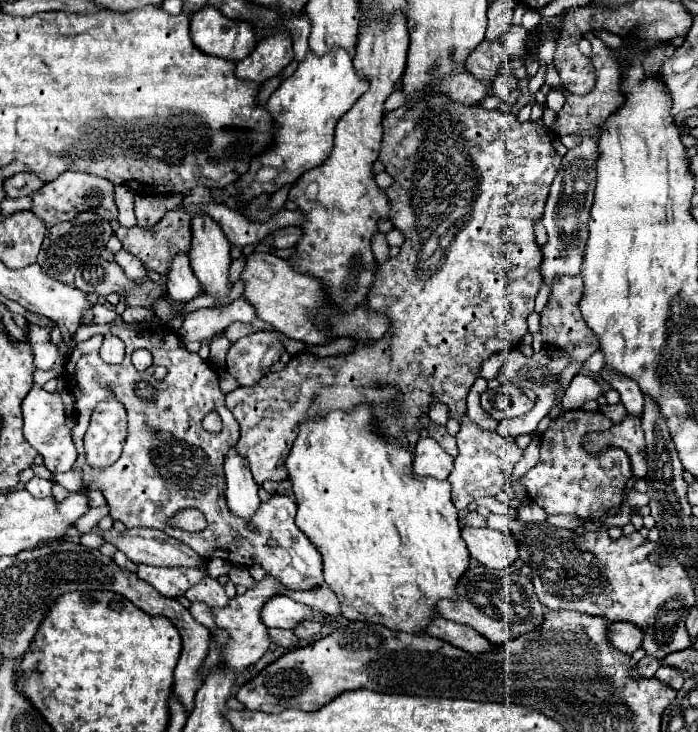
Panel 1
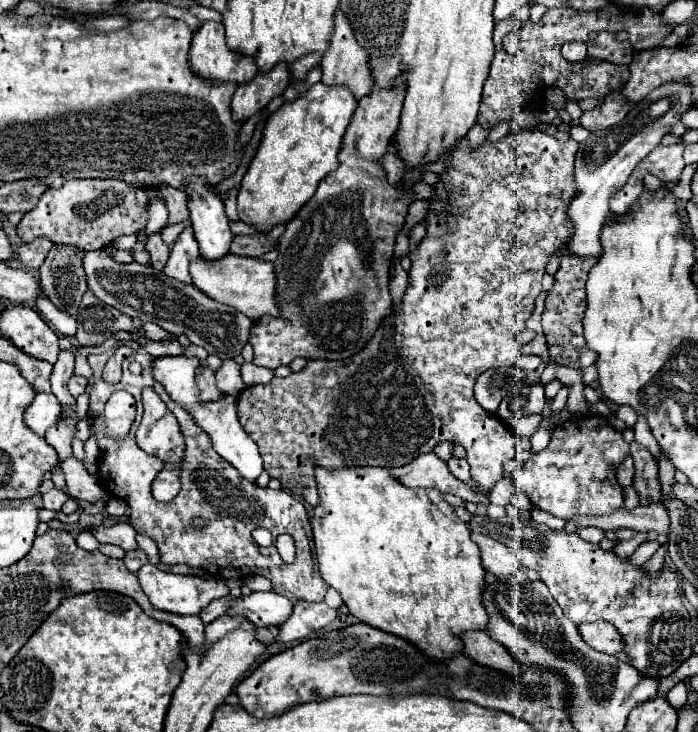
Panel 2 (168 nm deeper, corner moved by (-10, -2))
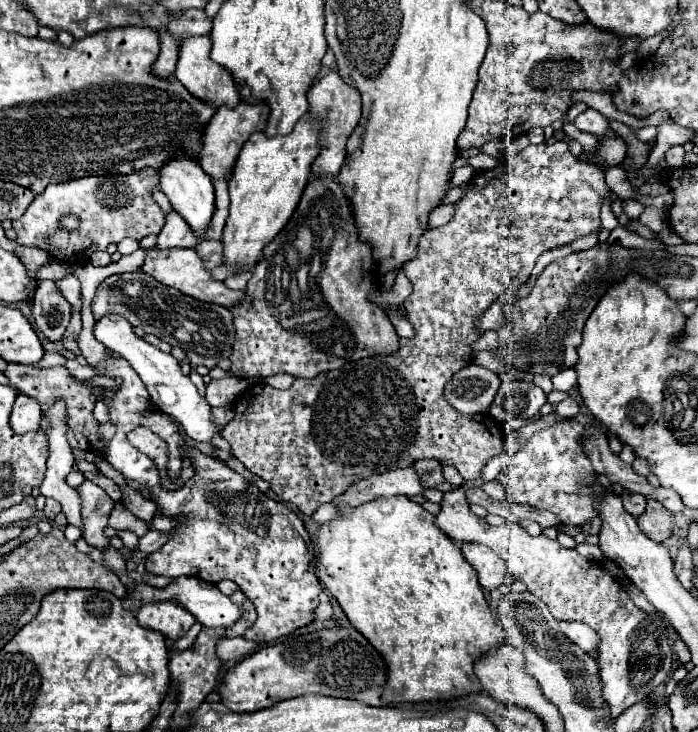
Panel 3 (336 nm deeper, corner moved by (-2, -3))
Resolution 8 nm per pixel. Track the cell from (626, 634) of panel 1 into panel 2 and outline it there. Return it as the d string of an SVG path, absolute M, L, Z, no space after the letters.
M594 621L594 623L584 623L578 627L582 639L596 651L608 653L608 655L618 655L624 651L624 637L620 631L606 621Z

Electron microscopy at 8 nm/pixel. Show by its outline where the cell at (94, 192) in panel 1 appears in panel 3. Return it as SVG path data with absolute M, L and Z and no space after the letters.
M142 168L132 174L104 174L50 184L26 208L24 216L12 222L18 244L46 250L54 260L80 266L90 260L96 250L106 250L108 244L118 244L124 238L142 240L148 234L158 234L164 226L164 212L154 202L152 192L158 188L158 172Z

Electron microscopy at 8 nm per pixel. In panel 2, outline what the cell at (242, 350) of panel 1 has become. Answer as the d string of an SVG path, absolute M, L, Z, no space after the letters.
M406 83L396 87L374 87L370 95L358 101L358 109L346 129L340 149L340 167L328 173L314 197L288 221L284 235L278 239L278 259L274 267L278 271L278 305L282 305L282 317L262 317L250 331L250 345L254 347L252 363L258 367L276 369L290 365L296 357L306 359L346 359L358 353L378 329L380 321L392 313L392 297L388 291L388 269L394 257L394 237L404 225L404 217L412 199L430 199L432 189L420 181L412 185L408 193L394 187L386 179L386 171L380 163L390 139L400 125L400 109L406 95Z

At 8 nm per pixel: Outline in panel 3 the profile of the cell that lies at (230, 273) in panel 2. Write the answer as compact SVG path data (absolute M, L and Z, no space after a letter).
M152 248L146 252L146 260L140 268L144 274L152 276L154 280L172 286L176 290L180 290L182 294L188 294L200 302L210 302L210 304L222 304L226 308L234 306L238 300L244 298L244 292L234 292L230 288L224 286L224 282L216 282L210 280L210 272L204 270L204 262L200 260L200 256L196 254L194 248L176 248L176 250L158 250Z

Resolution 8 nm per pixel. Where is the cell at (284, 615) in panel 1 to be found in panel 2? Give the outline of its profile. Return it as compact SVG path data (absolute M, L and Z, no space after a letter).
M268 591L268 593L250 593L248 597L240 597L228 609L228 613L238 613L238 609L242 609L242 613L246 613L246 617L250 617L250 621L254 621L256 627L268 627L268 625L280 627L290 617L292 603L284 595Z

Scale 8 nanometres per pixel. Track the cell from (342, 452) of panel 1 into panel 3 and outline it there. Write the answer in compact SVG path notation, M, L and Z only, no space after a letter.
M406 496L378 498L358 508L340 508L342 516L322 524L318 532L320 558L316 576L338 600L350 624L364 634L386 662L386 688L382 700L438 702L484 692L474 674L474 662L504 644L504 630L494 620L474 568L462 558L456 542L434 526L434 514Z

